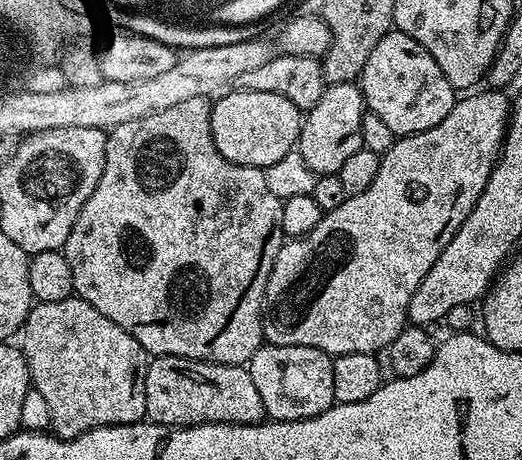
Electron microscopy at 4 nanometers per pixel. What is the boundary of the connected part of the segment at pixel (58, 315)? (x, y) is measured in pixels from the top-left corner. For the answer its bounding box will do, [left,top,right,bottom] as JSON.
[21,294,149,440]

